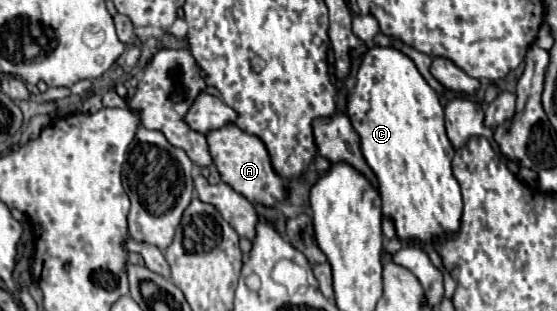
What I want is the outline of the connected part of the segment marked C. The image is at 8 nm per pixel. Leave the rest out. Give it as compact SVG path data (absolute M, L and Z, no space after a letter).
M369 47L363 53L361 67L357 71L357 83L349 95L347 115L353 123L353 129L361 137L361 151L377 175L379 193L383 199L383 215L395 221L397 237L407 243L411 239L433 241L437 235L451 233L459 229L463 201L459 183L451 173L453 145L447 139L443 125L443 107L437 93L427 85L423 75L417 71L415 63L395 47Z

